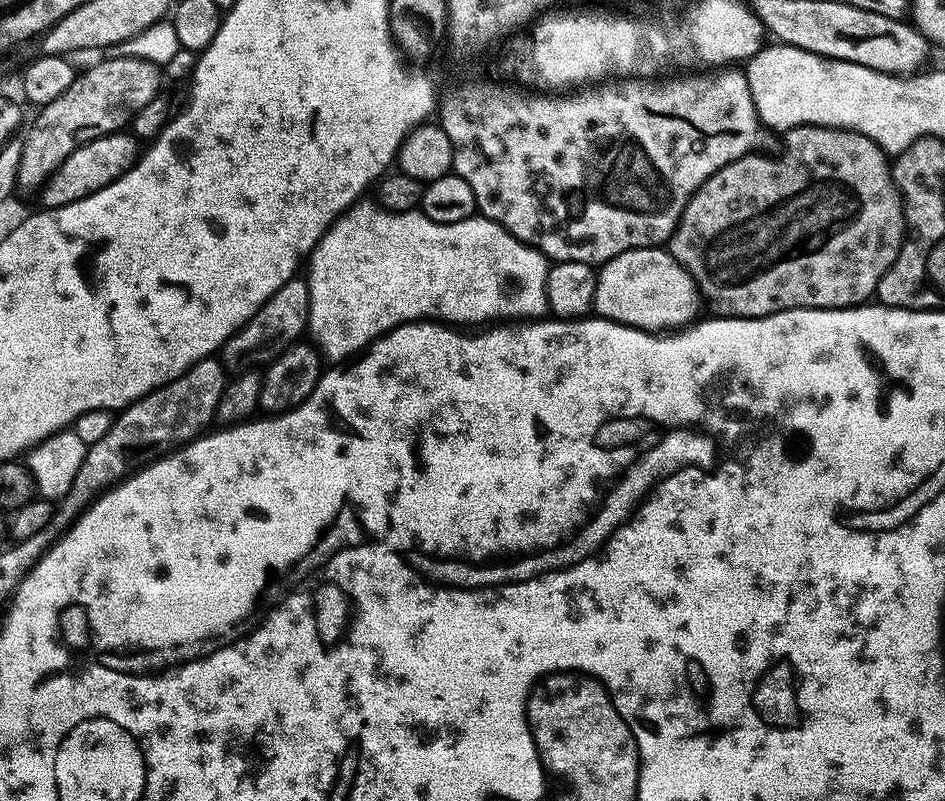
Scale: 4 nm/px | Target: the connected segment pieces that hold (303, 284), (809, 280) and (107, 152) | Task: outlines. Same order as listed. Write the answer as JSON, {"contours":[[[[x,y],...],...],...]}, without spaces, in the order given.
{"contours":[[[[293,278],[282,286],[274,295],[247,320],[222,349],[222,363],[228,370],[252,370],[257,366],[267,366],[292,344],[305,335],[308,327],[308,281]]],[[[803,124],[783,133],[782,151],[779,154],[749,154],[722,166],[722,170],[706,178],[706,182],[702,182],[702,186],[698,186],[698,190],[692,195],[678,226],[672,231],[672,237],[666,242],[666,248],[692,275],[701,297],[706,301],[707,307],[709,304],[716,311],[713,313],[717,317],[733,316],[739,320],[749,320],[799,308],[830,310],[855,308],[869,303],[876,295],[876,287],[882,274],[886,274],[886,270],[890,270],[890,266],[900,256],[900,247],[904,245],[905,239],[904,201],[892,177],[889,153],[882,151],[870,138],[866,138],[866,134],[858,134],[845,128],[827,128],[821,124]]],[[[121,130],[110,136],[94,138],[74,150],[58,170],[49,176],[47,182],[42,186],[44,192],[44,208],[57,208],[66,206],[70,202],[78,202],[78,198],[86,198],[114,182],[123,172],[129,172],[138,159],[138,140],[135,135]]]]}

